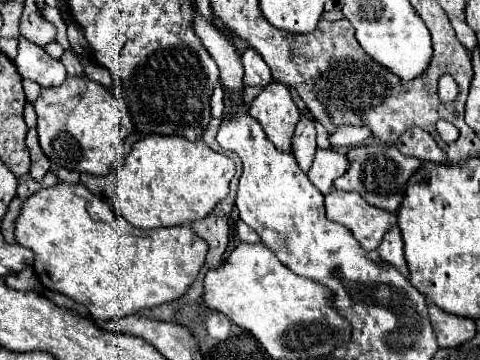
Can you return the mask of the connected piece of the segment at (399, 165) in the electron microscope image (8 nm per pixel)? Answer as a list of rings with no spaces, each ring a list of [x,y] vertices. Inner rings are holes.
[[[370,142],[366,146],[352,148],[348,152],[348,160],[350,160],[350,170],[344,176],[340,176],[338,180],[334,180],[334,188],[348,190],[348,192],[352,192],[352,190],[360,192],[366,202],[370,202],[372,206],[384,208],[388,212],[398,210],[410,176],[422,166],[420,158],[404,156],[404,154],[400,154],[400,150],[396,150],[394,144],[384,144],[384,142],[380,142],[380,144]]]

